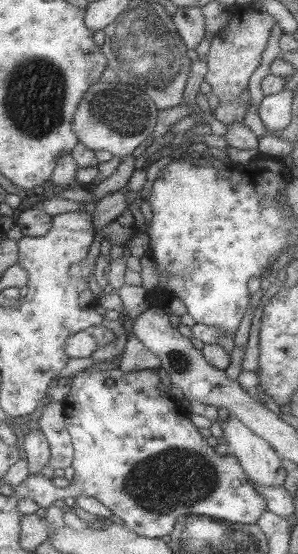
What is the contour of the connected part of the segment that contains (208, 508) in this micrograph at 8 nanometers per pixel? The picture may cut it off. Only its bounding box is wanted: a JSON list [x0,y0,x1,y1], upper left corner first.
[59,368,267,538]

